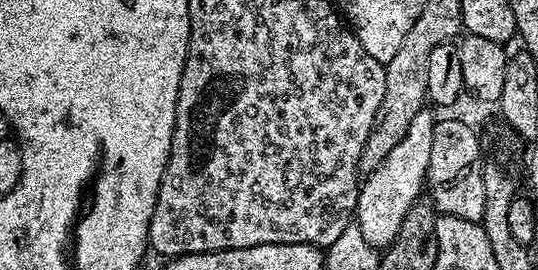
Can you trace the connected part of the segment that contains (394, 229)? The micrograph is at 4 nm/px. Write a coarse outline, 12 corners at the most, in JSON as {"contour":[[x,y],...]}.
{"contour":[[435,120],[405,138],[358,189],[357,231],[394,242],[424,191]]}

